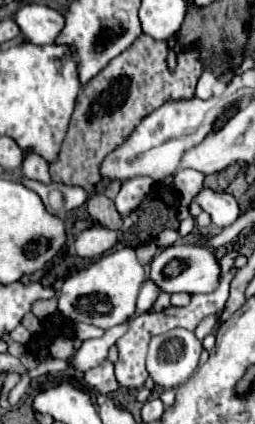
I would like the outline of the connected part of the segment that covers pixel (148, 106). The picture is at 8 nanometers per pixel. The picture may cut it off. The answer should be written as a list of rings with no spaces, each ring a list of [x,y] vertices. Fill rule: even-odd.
[[[142,33],[132,43],[132,47],[128,47],[122,55],[112,59],[112,63],[108,63],[108,67],[100,71],[82,89],[82,93],[76,99],[76,109],[70,119],[70,127],[62,143],[60,155],[56,163],[50,165],[50,175],[54,181],[72,187],[90,187],[100,183],[98,169],[104,157],[116,147],[120,147],[146,115],[158,109],[164,101],[194,97],[194,87],[202,71],[198,51],[192,49],[182,53],[180,47],[176,45],[176,53],[178,65],[176,71],[170,73],[166,65],[168,55],[166,41],[156,41]],[[90,133],[92,133],[92,153],[90,153]]]

